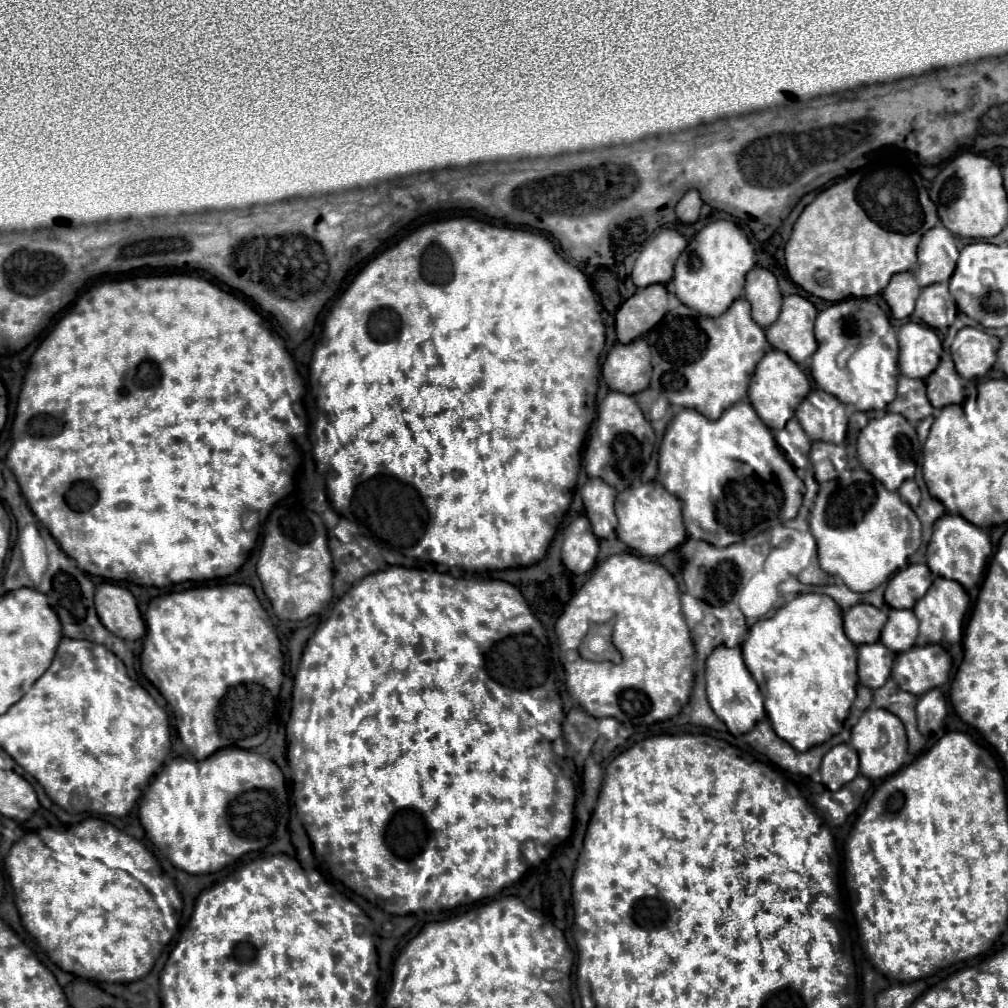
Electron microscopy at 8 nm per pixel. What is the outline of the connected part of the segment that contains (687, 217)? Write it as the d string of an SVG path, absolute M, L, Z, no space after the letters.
M695 189L687 191L687 193L683 195L683 199L681 199L681 201L677 203L677 207L675 207L677 219L679 219L681 223L695 223L697 217L699 217L701 205L703 205L703 201L701 201L699 191L695 191Z

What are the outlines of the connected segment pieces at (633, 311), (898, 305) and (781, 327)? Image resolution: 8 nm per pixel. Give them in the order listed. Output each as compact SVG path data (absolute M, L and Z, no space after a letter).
M659 283L639 289L633 297L629 297L615 317L617 339L621 343L629 343L651 327L655 327L663 315L667 313L667 289Z
M897 273L885 287L883 297L895 319L907 319L915 309L915 301L919 293L921 287L917 285L913 273Z
M789 295L783 299L779 319L765 331L767 341L787 353L795 363L803 363L817 351L813 335L813 321L817 309L801 295Z

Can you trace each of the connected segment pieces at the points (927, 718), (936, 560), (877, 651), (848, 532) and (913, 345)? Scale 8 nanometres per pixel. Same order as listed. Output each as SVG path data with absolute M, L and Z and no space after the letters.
M939 689L927 691L925 695L919 697L917 723L919 723L919 731L923 735L931 735L931 733L939 731L945 715L947 715L947 705L945 705L945 697Z
M943 515L933 525L933 537L927 545L927 567L933 575L953 579L965 589L975 587L985 573L987 557L991 555L991 541L985 531L965 521L959 515Z
M881 641L859 645L859 683L869 689L879 689L891 675L895 653Z
M875 479L851 483L847 487L843 487L841 481L823 483L817 493L815 505L809 513L809 529L817 541L821 569L829 575L841 577L843 583L857 593L873 591L875 587L885 583L895 571L907 567L909 555L913 555L921 545L921 523L915 511L901 501L899 493L885 489Z
M909 321L899 329L899 369L905 377L925 379L941 357L941 341L929 327Z

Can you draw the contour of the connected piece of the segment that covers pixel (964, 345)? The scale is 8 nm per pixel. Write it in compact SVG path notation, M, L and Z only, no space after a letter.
M963 327L951 345L953 363L963 379L983 377L995 363L1001 341L983 329Z

